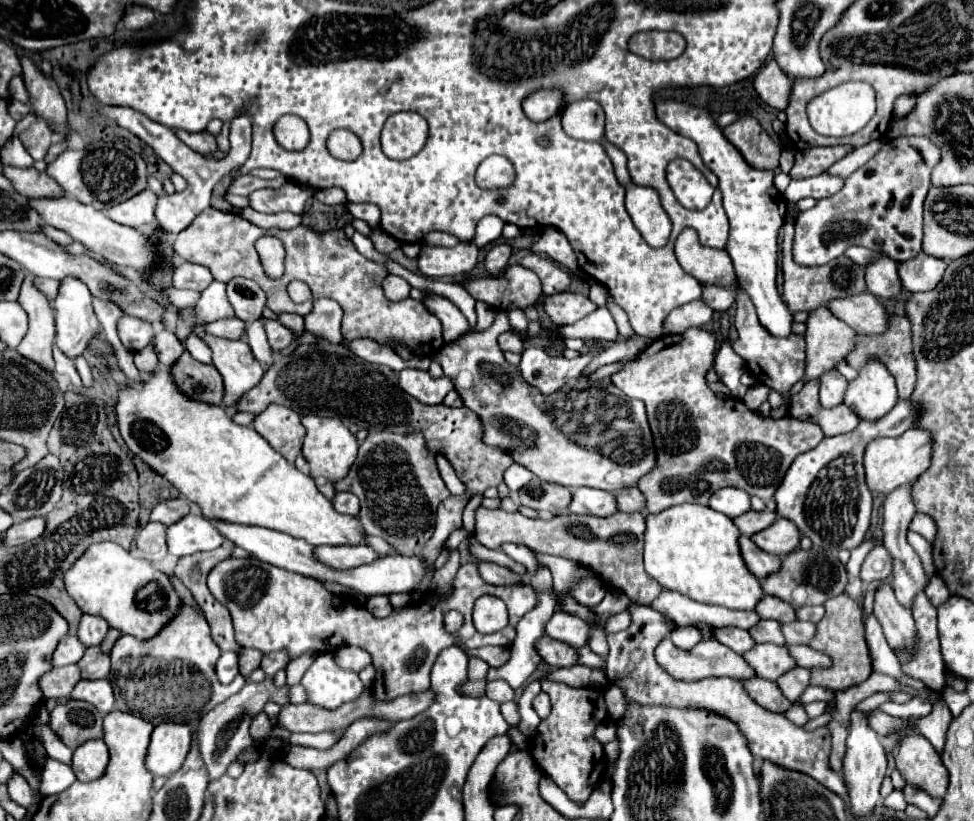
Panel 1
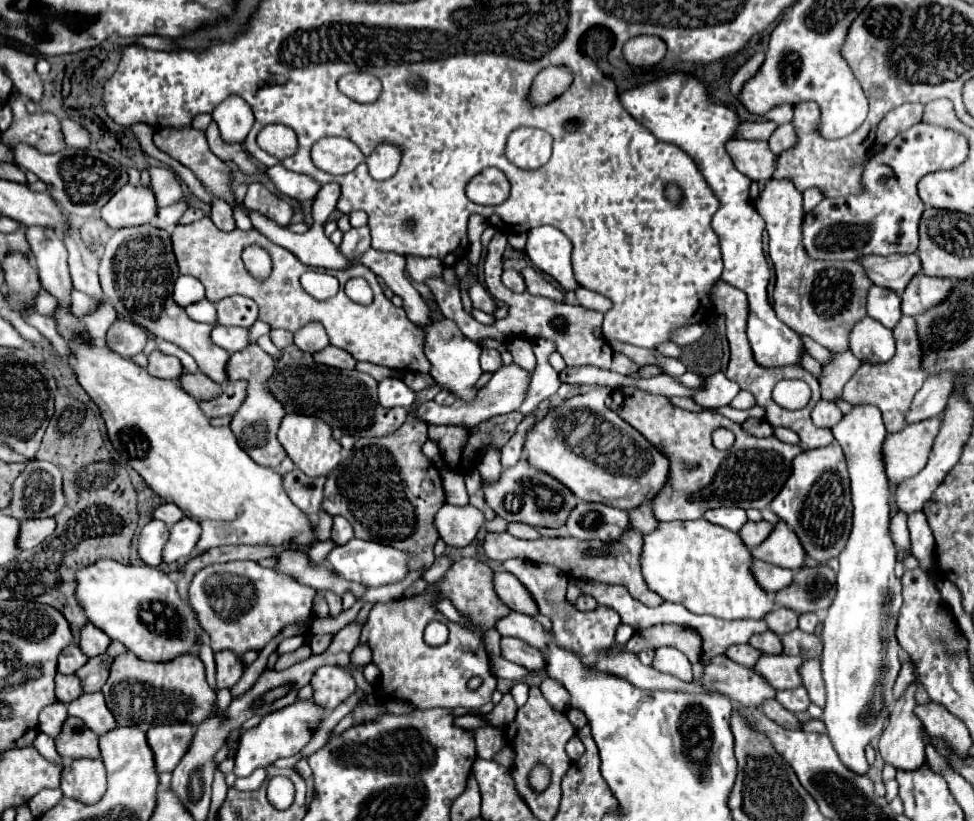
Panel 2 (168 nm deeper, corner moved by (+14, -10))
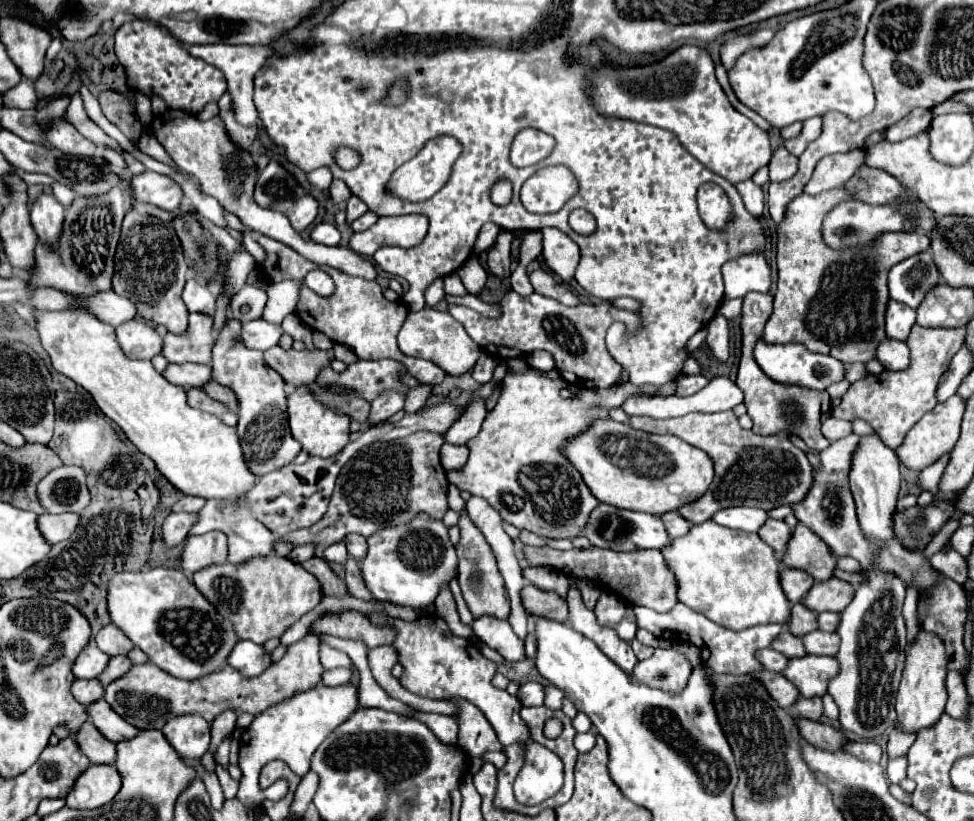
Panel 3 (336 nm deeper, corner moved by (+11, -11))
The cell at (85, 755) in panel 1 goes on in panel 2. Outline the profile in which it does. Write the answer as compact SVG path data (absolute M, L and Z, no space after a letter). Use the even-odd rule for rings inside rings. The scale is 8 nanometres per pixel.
M75 759L65 765L61 775L61 791L65 797L83 803L95 803L107 789L105 767L101 759Z

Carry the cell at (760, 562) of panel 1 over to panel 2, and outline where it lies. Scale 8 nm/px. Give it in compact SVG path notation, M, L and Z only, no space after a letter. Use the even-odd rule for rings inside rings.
M753 561L753 577L771 595L771 593L777 593L779 589L783 589L791 583L793 571L783 569L783 567L775 567L775 565L769 565L769 563L763 563L763 561Z

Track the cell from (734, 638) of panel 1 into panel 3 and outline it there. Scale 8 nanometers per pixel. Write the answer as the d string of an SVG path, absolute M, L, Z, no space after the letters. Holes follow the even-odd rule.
M766 648L766 650L760 650L758 654L758 660L764 664L766 670L772 670L772 672L784 672L784 668L788 666L788 660L784 654L772 650L772 648Z

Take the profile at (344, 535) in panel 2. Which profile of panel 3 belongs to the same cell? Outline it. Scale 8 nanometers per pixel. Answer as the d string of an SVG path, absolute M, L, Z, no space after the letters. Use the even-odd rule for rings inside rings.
M350 534L344 538L344 544L348 548L348 554L352 554L354 558L362 560L366 556L366 550L368 550L368 544L366 544L366 538L364 536L358 536L358 534Z

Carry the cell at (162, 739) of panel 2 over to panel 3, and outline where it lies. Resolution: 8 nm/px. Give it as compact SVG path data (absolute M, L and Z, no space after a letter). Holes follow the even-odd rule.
M176 716L162 732L184 760L200 760L210 744L210 724L204 716Z

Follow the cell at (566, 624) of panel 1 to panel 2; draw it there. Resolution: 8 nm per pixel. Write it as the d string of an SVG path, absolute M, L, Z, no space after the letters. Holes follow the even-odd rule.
M511 611L505 619L497 621L497 631L501 637L519 637L525 643L545 651L553 639L553 631L547 631L541 627L541 623L535 617Z

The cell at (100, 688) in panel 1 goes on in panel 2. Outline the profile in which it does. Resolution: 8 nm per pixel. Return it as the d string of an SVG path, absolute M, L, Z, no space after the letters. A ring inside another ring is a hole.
M83 693L77 701L69 703L67 707L69 715L83 719L85 725L97 735L103 735L113 727L117 727L111 711L105 705L103 693Z

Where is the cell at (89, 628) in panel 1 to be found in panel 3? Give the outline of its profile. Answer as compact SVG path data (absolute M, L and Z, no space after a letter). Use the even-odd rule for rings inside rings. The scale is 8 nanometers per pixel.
M114 624L104 626L98 634L96 634L96 644L102 652L110 654L110 656L118 656L118 654L128 654L134 644L132 640L128 640L124 636L124 632L120 632L120 628L116 628Z

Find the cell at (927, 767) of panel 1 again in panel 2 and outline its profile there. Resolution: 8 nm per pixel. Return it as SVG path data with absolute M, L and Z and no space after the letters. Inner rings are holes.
M909 685L907 693L895 703L889 727L879 739L879 753L887 765L901 771L917 771L925 763L921 721L913 715L915 687Z

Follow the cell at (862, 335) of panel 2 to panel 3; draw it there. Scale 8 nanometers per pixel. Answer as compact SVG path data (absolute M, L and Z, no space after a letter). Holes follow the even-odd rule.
M884 340L878 346L876 356L888 370L904 370L910 364L910 350L904 342L898 340Z

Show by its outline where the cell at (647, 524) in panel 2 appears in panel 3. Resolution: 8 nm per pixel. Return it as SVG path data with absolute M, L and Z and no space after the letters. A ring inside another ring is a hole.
M668 512L662 516L662 522L670 534L670 538L680 538L684 534L688 534L688 530L692 528L692 522L684 520L678 512Z

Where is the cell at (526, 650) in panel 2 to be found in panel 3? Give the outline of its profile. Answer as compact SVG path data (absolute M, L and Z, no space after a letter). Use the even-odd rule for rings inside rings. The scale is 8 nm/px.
M480 616L472 622L474 634L506 660L524 660L524 642L512 632L506 620L494 616Z

